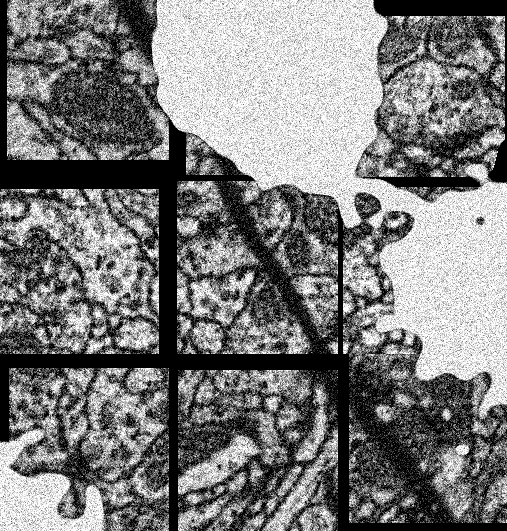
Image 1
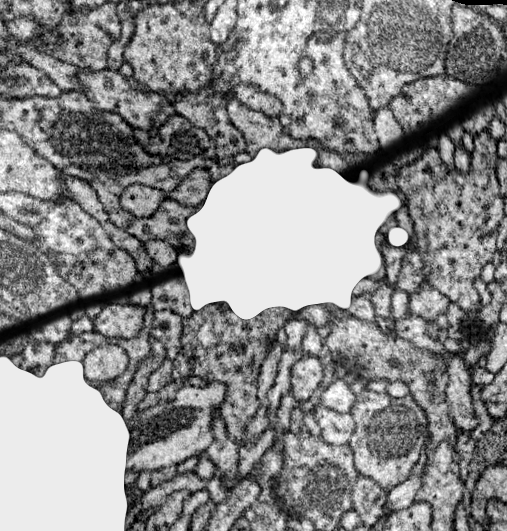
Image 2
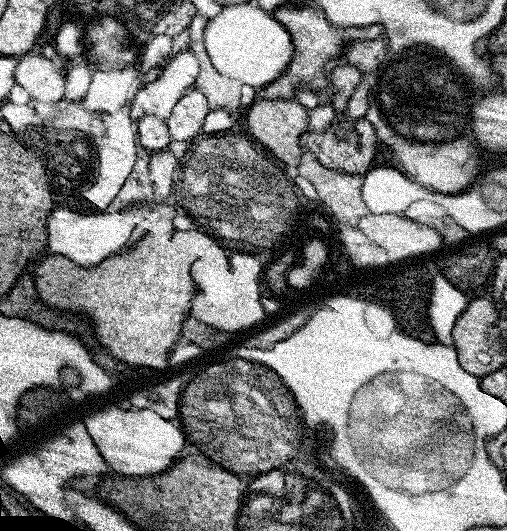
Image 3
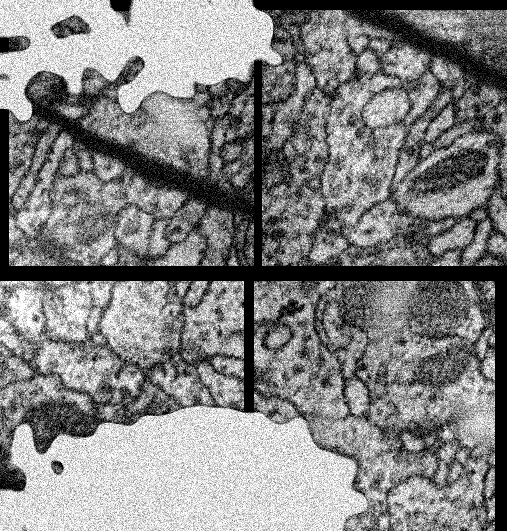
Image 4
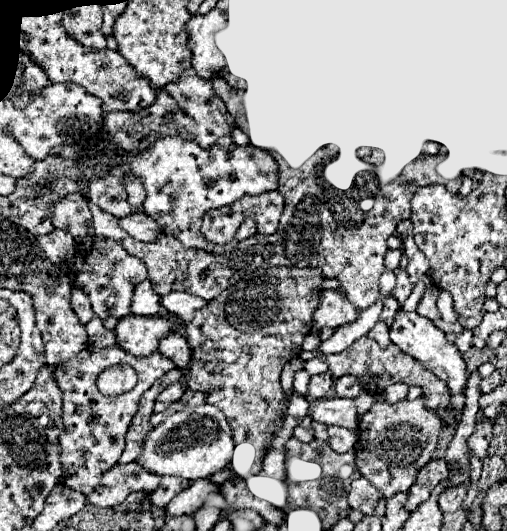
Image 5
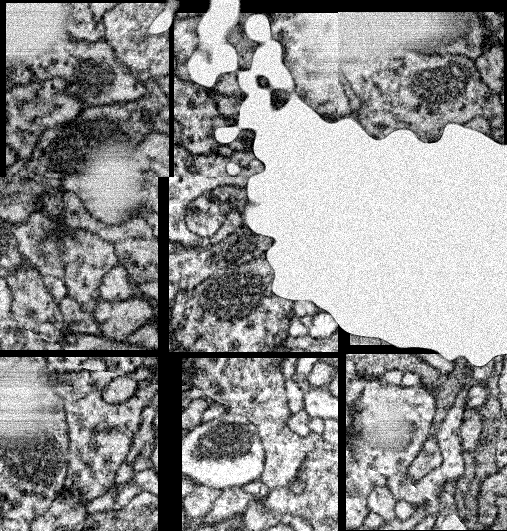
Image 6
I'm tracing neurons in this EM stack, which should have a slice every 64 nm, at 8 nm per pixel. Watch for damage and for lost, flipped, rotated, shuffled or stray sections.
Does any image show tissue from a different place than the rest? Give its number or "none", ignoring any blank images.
3

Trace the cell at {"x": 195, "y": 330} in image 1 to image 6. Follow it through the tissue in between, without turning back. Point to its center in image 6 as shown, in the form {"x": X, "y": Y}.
{"x": 149, "y": 338}

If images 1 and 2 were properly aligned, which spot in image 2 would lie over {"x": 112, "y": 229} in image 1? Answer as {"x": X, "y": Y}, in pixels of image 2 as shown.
{"x": 106, "y": 251}

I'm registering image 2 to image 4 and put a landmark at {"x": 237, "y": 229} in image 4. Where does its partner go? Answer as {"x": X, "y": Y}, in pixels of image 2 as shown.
{"x": 464, "y": 492}

